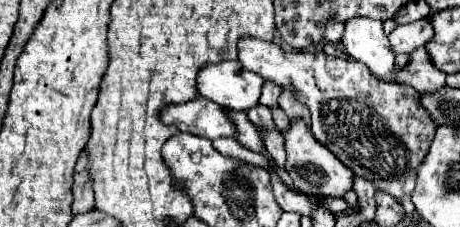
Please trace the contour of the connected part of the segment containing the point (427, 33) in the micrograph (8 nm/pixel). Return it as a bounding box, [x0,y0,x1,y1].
[389,16,435,54]

